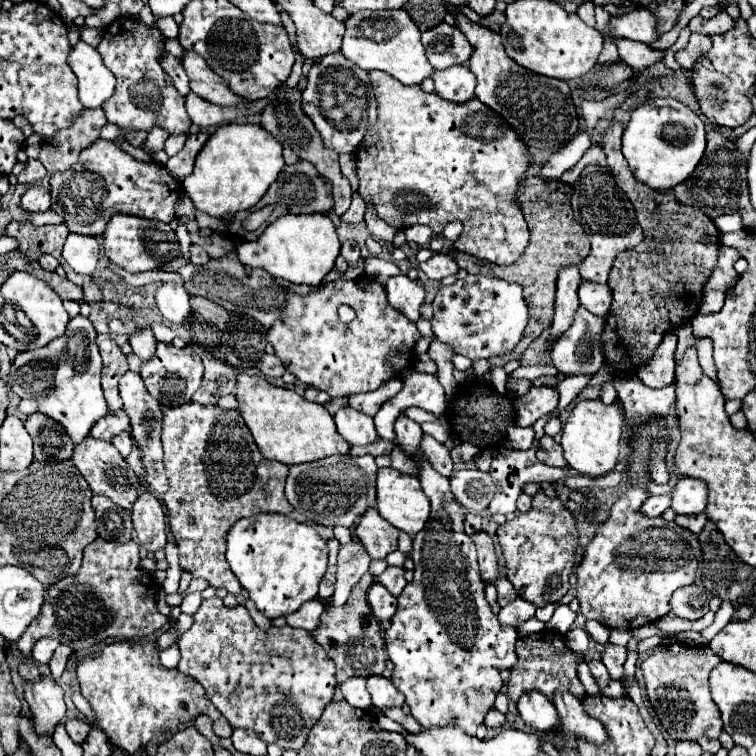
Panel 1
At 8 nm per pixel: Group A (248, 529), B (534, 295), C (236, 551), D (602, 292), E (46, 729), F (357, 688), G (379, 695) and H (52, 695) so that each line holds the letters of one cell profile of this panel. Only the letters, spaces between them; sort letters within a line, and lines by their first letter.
A C
B
D
E H
F
G

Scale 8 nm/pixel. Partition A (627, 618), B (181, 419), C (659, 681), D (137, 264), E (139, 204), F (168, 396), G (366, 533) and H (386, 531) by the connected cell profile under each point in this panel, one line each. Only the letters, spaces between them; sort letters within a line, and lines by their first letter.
A
B
C
D
E
F
G H

